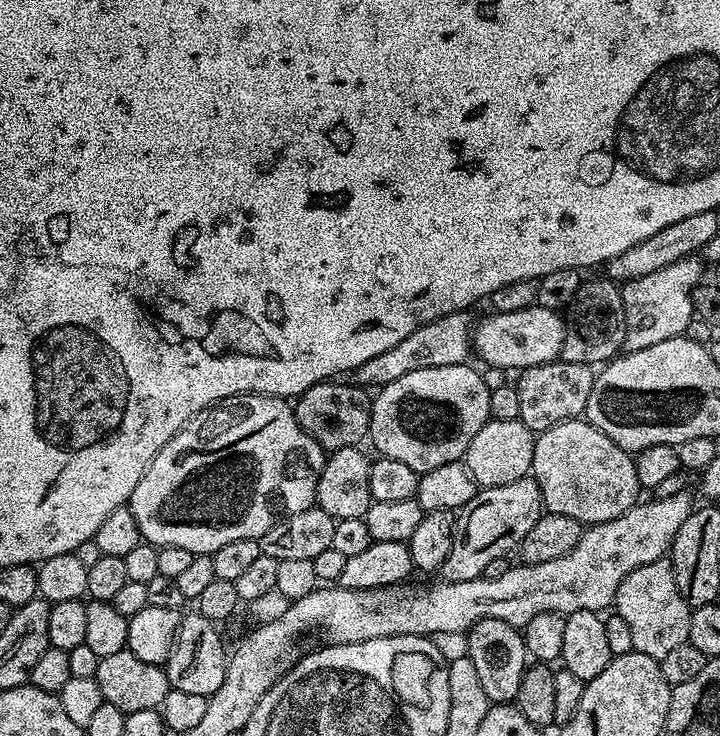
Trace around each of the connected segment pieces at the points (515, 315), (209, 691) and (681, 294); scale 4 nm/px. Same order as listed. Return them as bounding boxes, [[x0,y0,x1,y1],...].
[[472,307,564,370],[163,610,228,697],[622,259,702,351]]

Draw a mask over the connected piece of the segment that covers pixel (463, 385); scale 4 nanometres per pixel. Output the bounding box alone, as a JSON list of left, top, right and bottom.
[370,364,490,474]

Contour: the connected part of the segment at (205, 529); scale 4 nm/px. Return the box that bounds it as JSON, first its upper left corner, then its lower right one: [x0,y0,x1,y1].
[130,394,326,556]

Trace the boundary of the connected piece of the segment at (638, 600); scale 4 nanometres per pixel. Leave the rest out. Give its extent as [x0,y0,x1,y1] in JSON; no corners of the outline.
[614,559,692,660]

